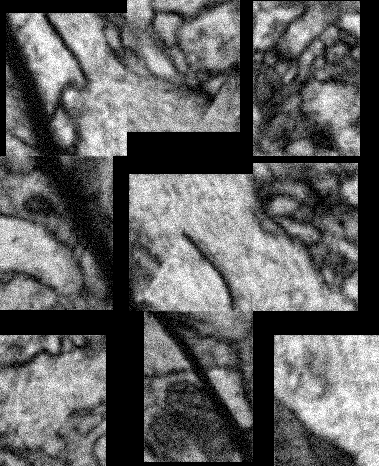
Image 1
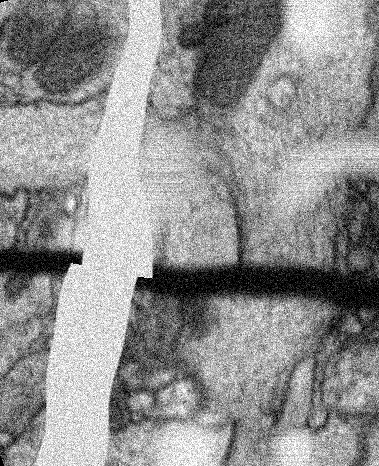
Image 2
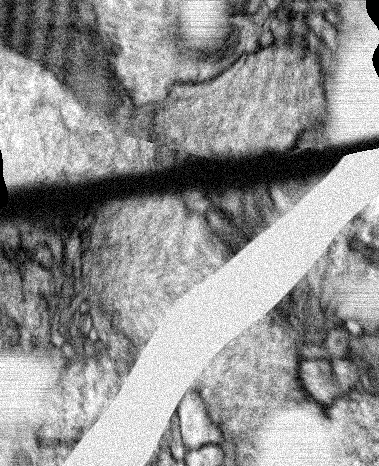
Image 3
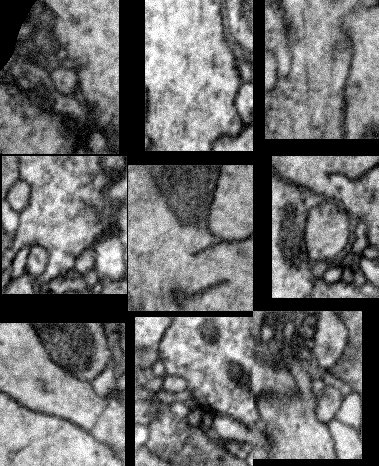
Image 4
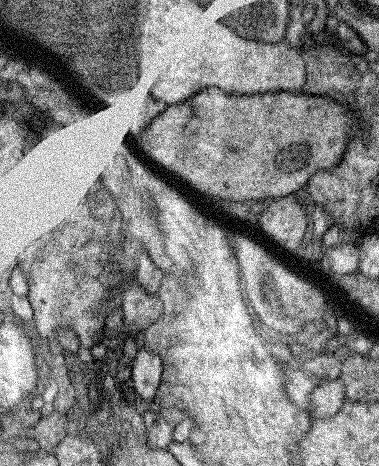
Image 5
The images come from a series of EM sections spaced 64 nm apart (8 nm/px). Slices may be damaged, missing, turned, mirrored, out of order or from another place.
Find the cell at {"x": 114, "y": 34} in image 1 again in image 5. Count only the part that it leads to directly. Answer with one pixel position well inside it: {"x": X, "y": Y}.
{"x": 183, "y": 431}

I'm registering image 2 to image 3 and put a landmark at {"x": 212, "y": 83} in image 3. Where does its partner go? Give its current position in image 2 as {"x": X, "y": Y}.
{"x": 73, "y": 107}

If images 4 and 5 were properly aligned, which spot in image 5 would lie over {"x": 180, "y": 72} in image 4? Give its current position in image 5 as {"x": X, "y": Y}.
{"x": 223, "y": 383}

